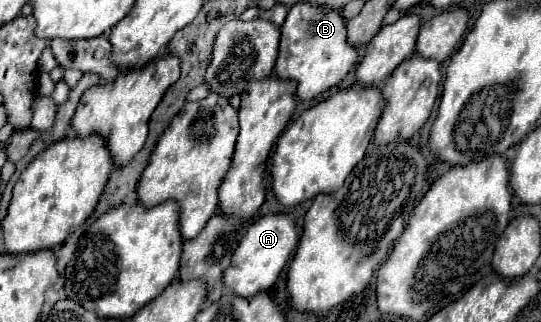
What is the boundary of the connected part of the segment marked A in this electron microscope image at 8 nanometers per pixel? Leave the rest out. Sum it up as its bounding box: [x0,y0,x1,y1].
[224,214,298,296]

